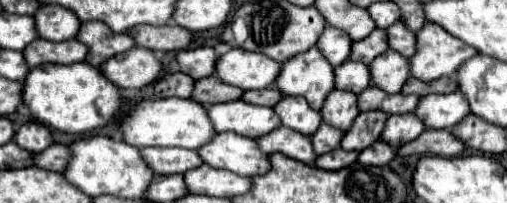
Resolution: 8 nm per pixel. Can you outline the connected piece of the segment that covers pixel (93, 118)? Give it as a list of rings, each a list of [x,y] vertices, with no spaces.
[[[88,63],[38,65],[28,71],[22,87],[22,103],[30,109],[34,119],[64,133],[88,133],[106,125],[120,115],[120,101],[120,89],[112,85],[98,67]]]

